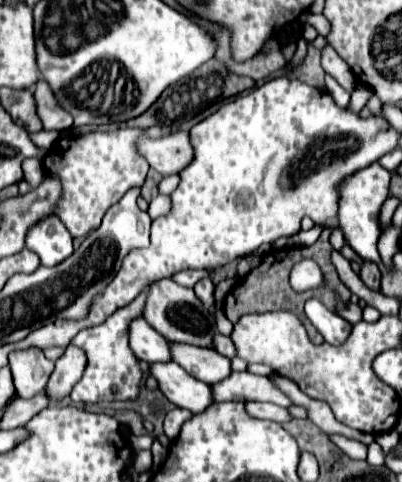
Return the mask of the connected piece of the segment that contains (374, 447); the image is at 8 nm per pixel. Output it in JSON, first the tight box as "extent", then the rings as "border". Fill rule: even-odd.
{"extent":[366,442,384,466],"border":[[[372,442],[372,444],[368,446],[368,460],[366,460],[366,462],[370,462],[372,466],[380,466],[380,464],[384,464],[382,448],[380,448],[376,442]]]}

